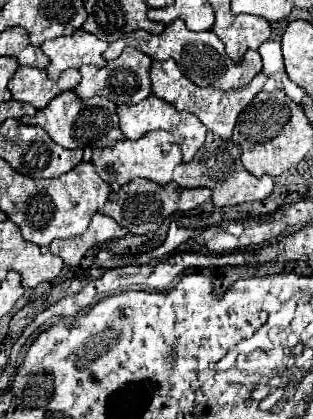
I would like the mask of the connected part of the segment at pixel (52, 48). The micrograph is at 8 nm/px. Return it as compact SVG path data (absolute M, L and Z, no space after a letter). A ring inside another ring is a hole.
M75 32L71 36L61 36L57 40L51 40L43 44L43 52L49 56L51 64L47 66L47 74L57 80L61 72L67 68L81 68L85 64L93 66L107 66L107 60L103 58L103 52L107 50L107 42L99 40L97 36L91 36L89 32Z

